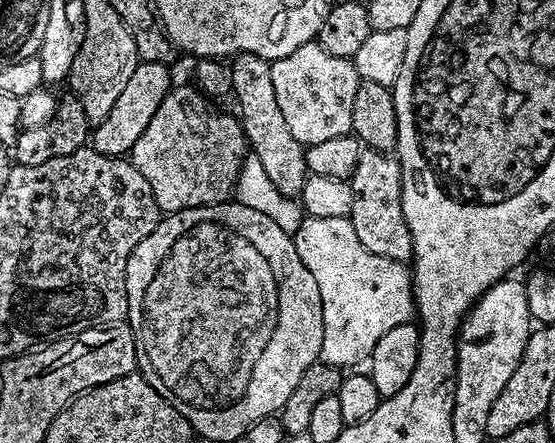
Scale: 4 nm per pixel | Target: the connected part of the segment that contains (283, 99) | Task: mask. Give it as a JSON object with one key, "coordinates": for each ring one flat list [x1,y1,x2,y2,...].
{"coordinates":[[312,42,297,46,297,50,285,54,285,58,272,60,271,73,281,114,297,142,306,146,351,132,353,101,360,78,348,57,329,54,318,42]]}

